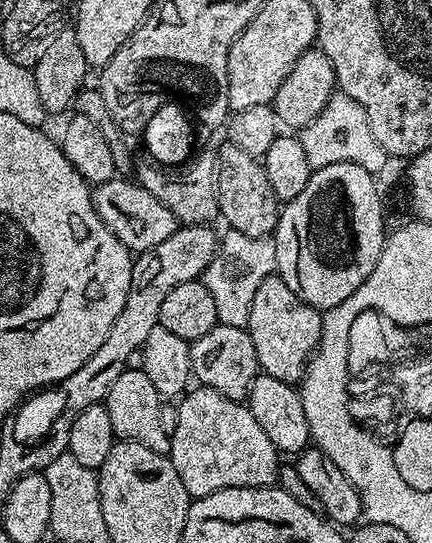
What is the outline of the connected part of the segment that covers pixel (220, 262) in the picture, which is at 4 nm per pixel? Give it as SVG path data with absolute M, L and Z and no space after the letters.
M230 228L222 234L218 242L217 257L204 271L201 282L207 285L207 289L214 298L218 323L232 325L235 328L246 328L250 319L250 307L252 298L255 297L255 289L262 284L267 276L277 270L275 261L275 243L272 236L263 238L251 238Z

